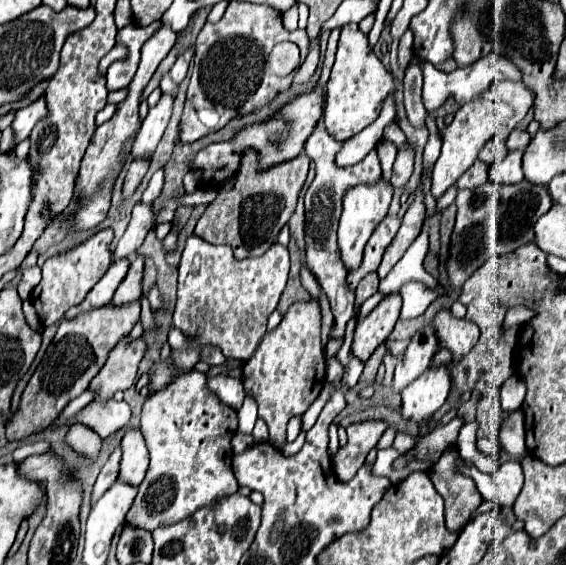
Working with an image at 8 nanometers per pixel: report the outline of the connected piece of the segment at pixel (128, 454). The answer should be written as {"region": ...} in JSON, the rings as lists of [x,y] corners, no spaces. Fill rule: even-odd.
{"region":[[[128,428],[122,438],[122,460],[118,480],[124,480],[130,486],[138,486],[144,480],[148,468],[148,450],[140,430]]]}

